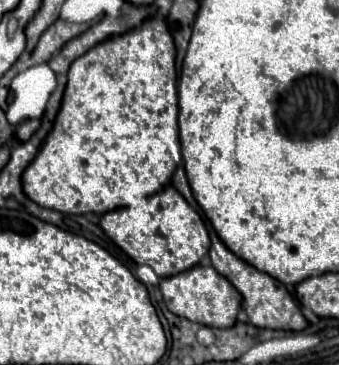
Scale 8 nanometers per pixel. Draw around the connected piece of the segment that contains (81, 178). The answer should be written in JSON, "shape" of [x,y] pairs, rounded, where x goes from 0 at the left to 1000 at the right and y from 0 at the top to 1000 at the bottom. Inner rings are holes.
{"shape":[[[437,49],[407,77],[383,82],[383,88],[366,88],[366,93],[342,93],[342,104],[319,104],[319,115],[295,115],[295,126],[277,126],[271,137],[260,137],[260,148],[242,148],[236,159],[224,159],[224,170],[212,170],[212,181],[201,192],[201,230],[195,230],[195,247],[189,247],[189,263],[183,263],[183,290],[177,290],[177,307],[171,307],[171,318],[159,329],[159,345],[142,362],[136,384],[124,389],[106,433],[65,471],[65,521],[71,521],[71,532],[94,553],[106,553],[112,564],[171,575],[171,581],[189,581],[189,586],[260,586],[260,581],[307,586],[319,575],[378,564],[401,542],[448,537],[454,526],[496,510],[519,455],[537,444],[531,389],[525,389],[525,258],[519,258],[519,225],[525,225],[525,208],[519,208],[519,126],[513,126],[513,104],[501,93],[490,49]]]}

